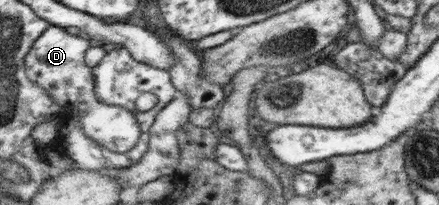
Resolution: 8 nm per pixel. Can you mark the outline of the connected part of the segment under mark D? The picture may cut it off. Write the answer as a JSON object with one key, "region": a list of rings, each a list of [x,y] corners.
{"region":[[[51,25],[33,43],[24,58],[26,76],[46,89],[62,108],[71,108],[77,118],[77,127],[82,128],[88,138],[110,151],[126,153],[139,140],[141,127],[132,110],[122,106],[108,106],[96,100],[92,68],[84,61],[84,54],[89,47],[89,40],[72,35],[63,27]]]}

